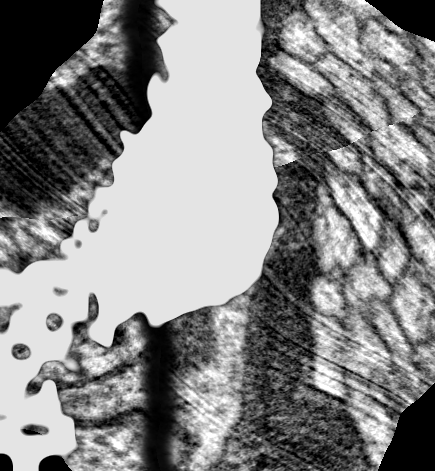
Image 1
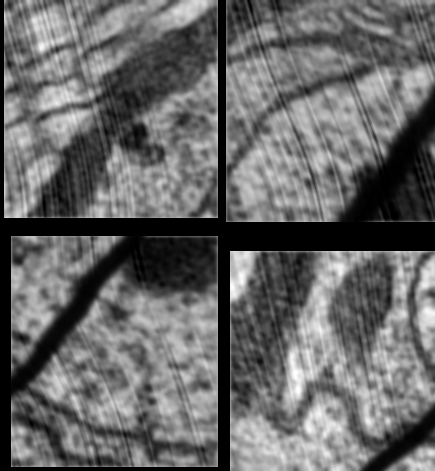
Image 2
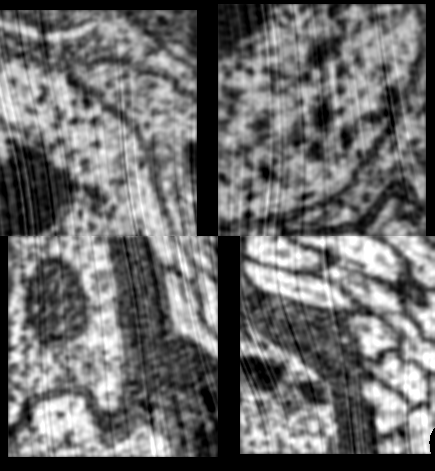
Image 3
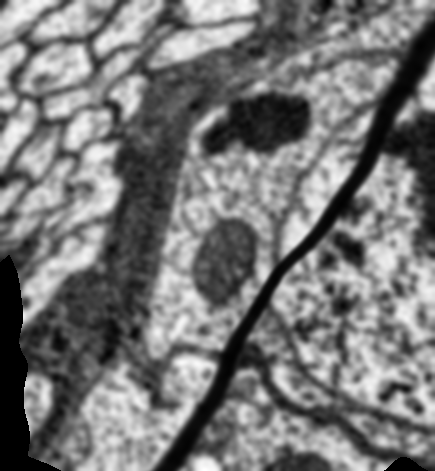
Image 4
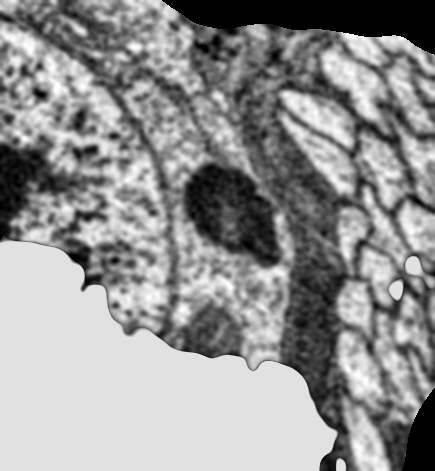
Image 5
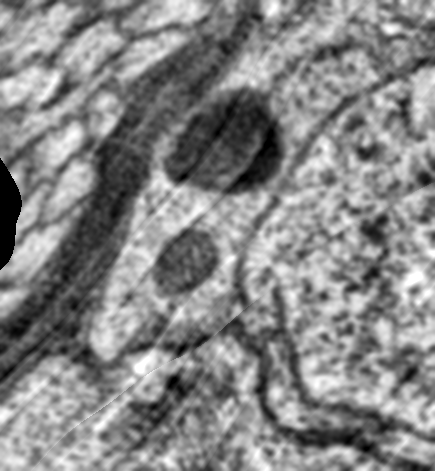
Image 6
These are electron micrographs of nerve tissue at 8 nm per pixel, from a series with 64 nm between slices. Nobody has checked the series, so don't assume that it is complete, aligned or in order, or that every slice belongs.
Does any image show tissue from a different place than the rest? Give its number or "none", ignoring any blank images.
none

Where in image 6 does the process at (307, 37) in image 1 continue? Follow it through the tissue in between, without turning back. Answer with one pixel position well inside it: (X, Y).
(180, 10)

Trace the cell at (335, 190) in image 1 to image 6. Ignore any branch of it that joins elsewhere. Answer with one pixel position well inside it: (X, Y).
(52, 154)

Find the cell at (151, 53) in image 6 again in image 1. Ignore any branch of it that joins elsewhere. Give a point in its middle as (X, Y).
(297, 71)

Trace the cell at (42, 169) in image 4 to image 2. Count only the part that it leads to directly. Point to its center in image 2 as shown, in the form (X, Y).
(11, 108)

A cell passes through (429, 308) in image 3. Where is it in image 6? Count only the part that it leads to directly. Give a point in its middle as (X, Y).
(32, 88)

